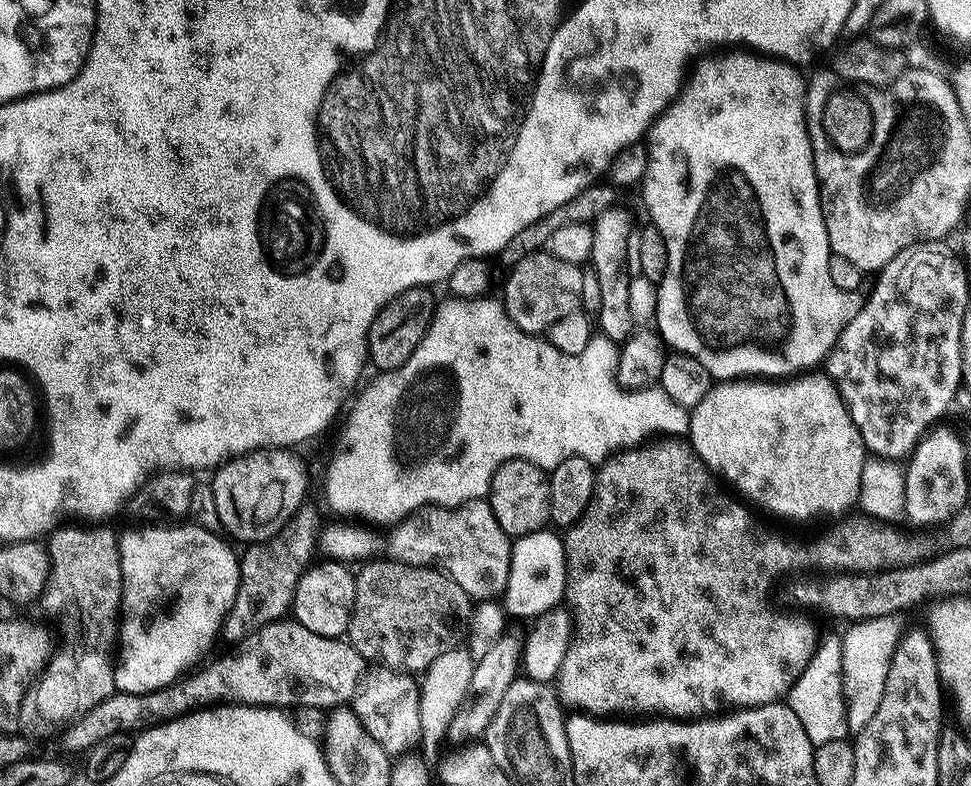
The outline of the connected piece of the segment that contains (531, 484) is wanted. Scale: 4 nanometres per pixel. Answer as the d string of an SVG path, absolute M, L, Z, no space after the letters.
M507 460L494 470L494 478L488 487L487 497L498 518L498 526L508 537L535 537L551 521L551 479L549 473L529 460Z

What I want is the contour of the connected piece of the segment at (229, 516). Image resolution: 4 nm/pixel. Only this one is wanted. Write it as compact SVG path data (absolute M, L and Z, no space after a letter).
M258 448L215 469L212 504L223 531L233 541L244 540L245 545L250 545L269 540L292 521L292 515L305 503L308 472L294 453L292 448Z

